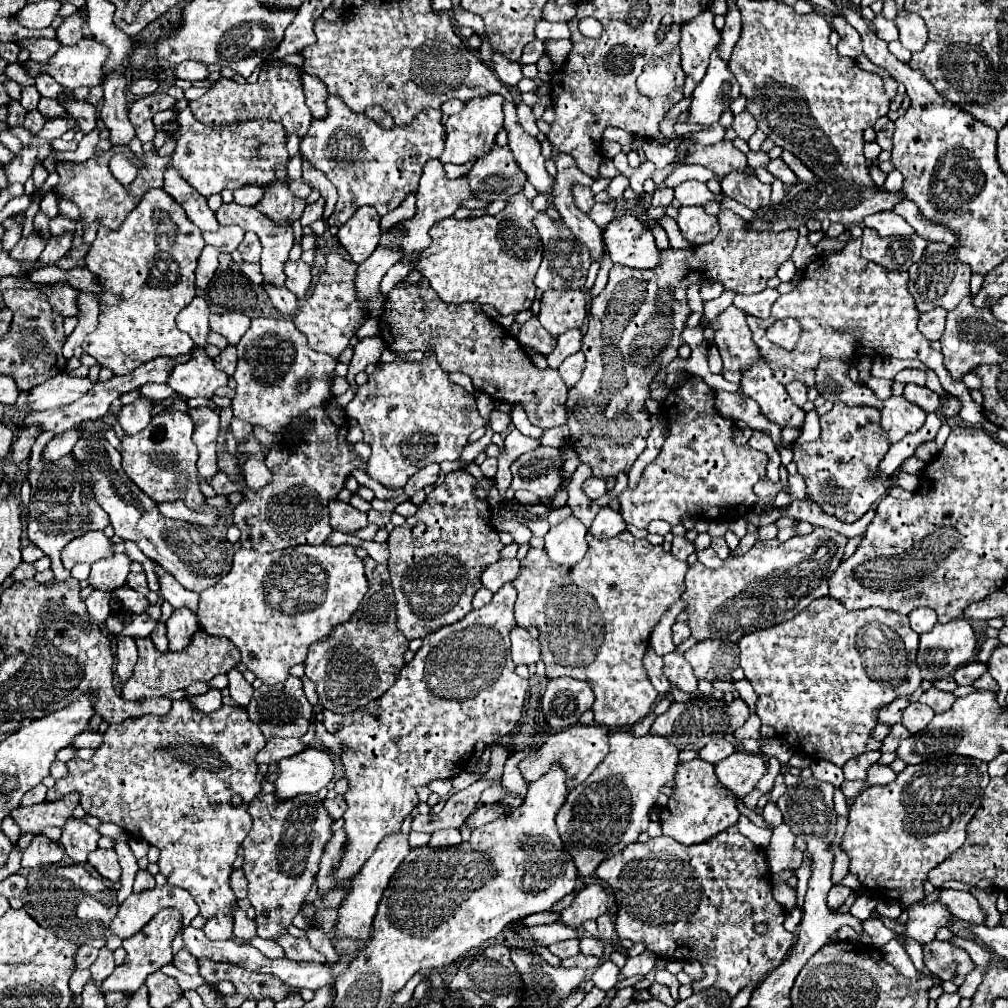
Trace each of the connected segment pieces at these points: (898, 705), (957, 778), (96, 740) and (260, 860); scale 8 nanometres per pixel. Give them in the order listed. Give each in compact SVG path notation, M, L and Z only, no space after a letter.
M901 698L901 700L895 700L895 702L891 702L889 706L885 706L885 708L881 708L879 710L879 722L881 724L887 724L887 726L893 726L893 724L897 724L897 722L901 722L901 714L903 714L903 708L909 704L909 700L907 698Z
M953 756L905 766L905 770L897 774L895 782L865 788L849 806L849 826L841 840L843 850L851 856L849 872L857 874L871 894L879 898L893 898L901 902L903 908L921 900L925 896L923 880L927 878L929 870L965 842L965 826L973 818L987 784L987 762L975 762L969 756Z
M83 732L83 734L77 734L75 740L73 740L73 748L97 748L99 744L103 742L103 736L97 734L97 732Z
M263 794L255 796L249 804L249 814L253 818L253 826L243 840L243 850L245 850L245 864L243 872L245 878L249 880L249 900L251 906L257 910L257 934L261 938L271 938L277 940L279 936L287 934L287 928L291 926L293 918L299 914L303 898L309 894L313 886L313 876L319 870L319 860L321 860L321 850L325 842L331 838L331 816L323 808L323 800L319 800L317 794L301 794L301 798L291 798L291 800L277 800L273 794Z

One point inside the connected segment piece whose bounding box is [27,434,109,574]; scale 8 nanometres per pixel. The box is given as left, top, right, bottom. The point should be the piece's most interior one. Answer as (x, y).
(62, 508)

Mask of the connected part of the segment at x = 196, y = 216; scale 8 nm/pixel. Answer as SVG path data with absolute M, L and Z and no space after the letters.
M171 166L165 172L165 186L163 190L167 194L171 194L187 212L187 216L201 228L201 230L217 230L219 222L215 218L215 212L207 206L205 196L197 194L197 190L193 190Z

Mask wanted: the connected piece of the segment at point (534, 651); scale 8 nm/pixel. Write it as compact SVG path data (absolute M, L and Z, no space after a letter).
M515 626L511 630L511 658L515 664L527 664L527 666L541 660L539 640L535 640L521 626Z

